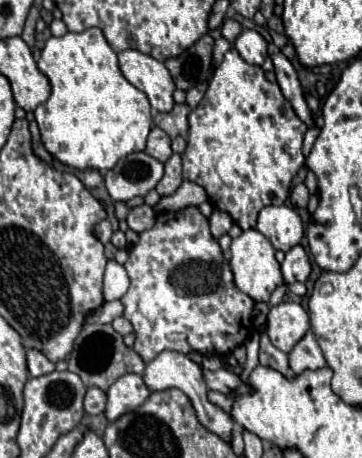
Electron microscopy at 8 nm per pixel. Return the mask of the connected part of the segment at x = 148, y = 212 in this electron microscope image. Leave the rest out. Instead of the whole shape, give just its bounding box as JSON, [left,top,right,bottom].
[127,203,155,233]

